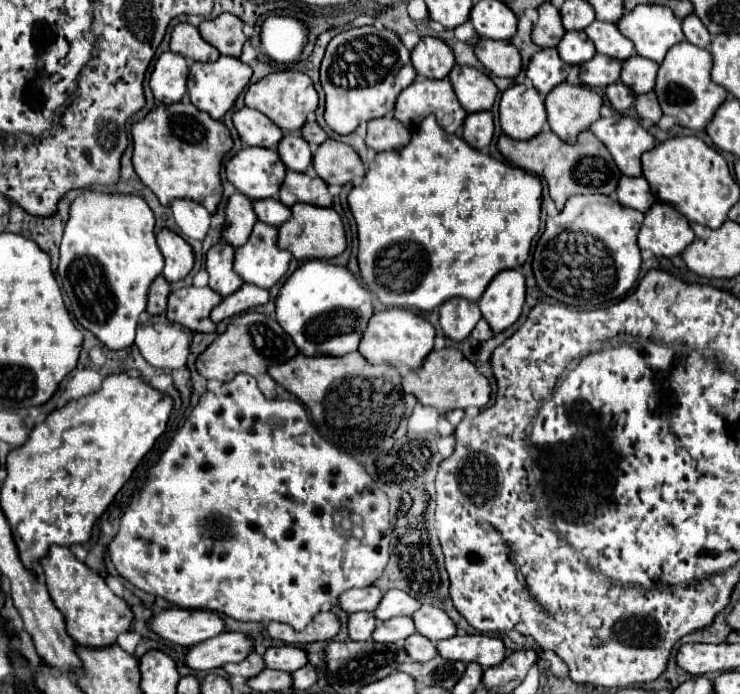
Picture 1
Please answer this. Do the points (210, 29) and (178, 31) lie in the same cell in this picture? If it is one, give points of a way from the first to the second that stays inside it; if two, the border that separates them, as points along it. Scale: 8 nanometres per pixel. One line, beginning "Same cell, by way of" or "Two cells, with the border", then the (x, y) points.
Two cells, with the border (198, 28), (199, 32), (201, 33), (201, 36), (209, 44), (215, 46), (215, 48), (219, 50), (220, 55)

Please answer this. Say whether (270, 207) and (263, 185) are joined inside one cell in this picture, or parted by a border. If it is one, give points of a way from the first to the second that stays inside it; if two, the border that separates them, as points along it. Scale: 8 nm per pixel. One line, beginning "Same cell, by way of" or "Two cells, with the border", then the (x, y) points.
Two cells, with the border (252, 201), (277, 196)

